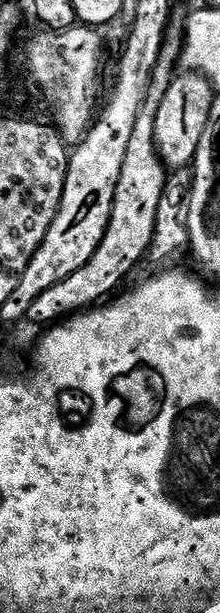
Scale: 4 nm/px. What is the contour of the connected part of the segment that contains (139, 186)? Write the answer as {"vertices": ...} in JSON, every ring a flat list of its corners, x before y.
{"vertices":[[174,31,167,32,158,65,155,66,154,76,150,80,146,108,136,119,136,131,132,131,132,143,128,143,128,159,124,159,124,171,120,175,110,226,96,255,92,255,92,259,88,259,88,263,80,267,76,275,72,275,64,283,56,283,56,287,48,287,48,291,44,291,44,295,40,295,36,303,32,303,29,315,31,322,35,321,36,324,42,325,41,327,46,327,79,311,97,306,115,292,113,281,117,279,122,265,138,265,142,257,144,261,149,254,156,231,156,213,160,211,160,195,164,195,168,176,167,166,163,165,158,155,158,145,154,141,154,112,160,107,171,81,176,76,176,66,180,61,183,44,183,38,179,34,177,37]]}

